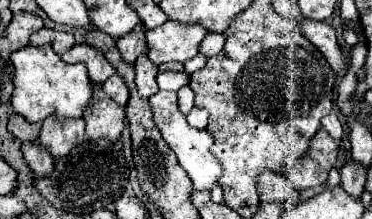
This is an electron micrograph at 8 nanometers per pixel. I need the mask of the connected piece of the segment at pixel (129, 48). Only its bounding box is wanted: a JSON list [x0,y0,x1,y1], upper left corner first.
[116,22,148,64]

